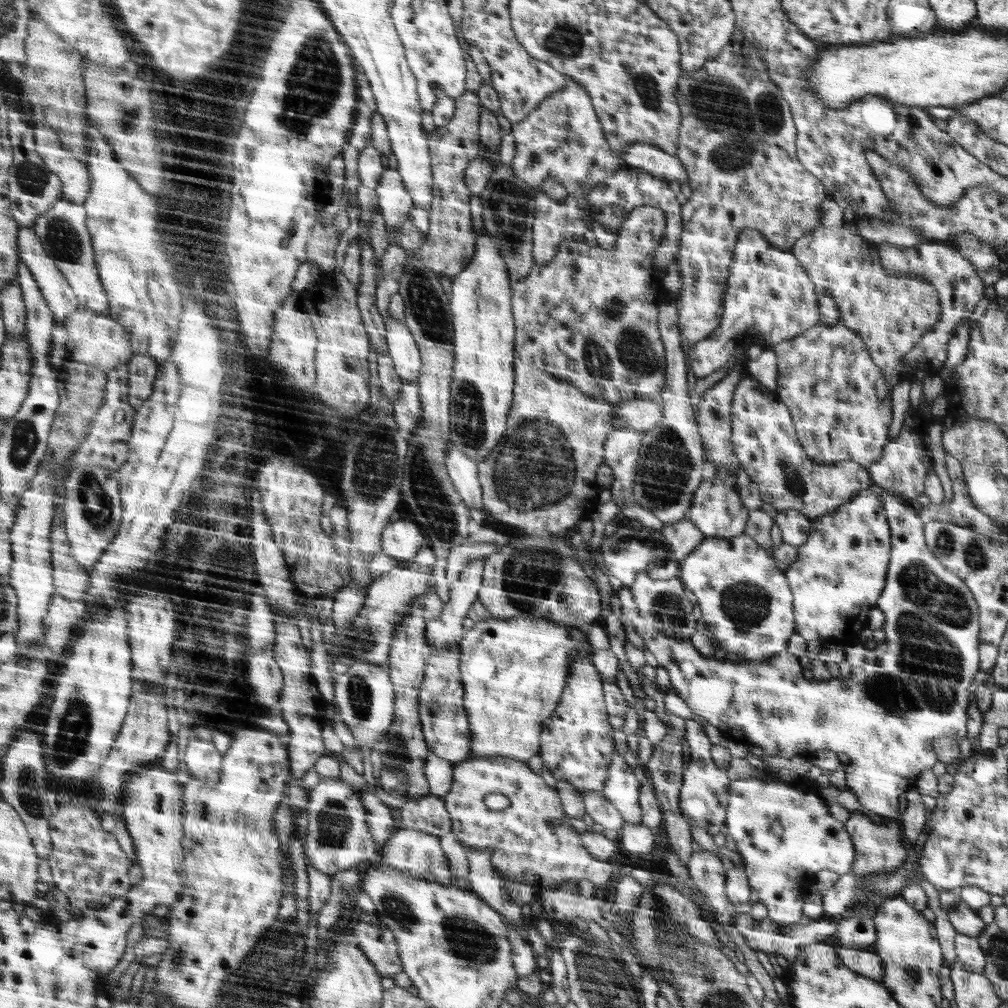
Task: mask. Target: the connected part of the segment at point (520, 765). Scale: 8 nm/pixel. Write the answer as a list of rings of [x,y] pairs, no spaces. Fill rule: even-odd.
[[[510,757],[462,761],[454,767],[450,791],[442,799],[451,820],[451,832],[462,847],[490,851],[497,873],[517,886],[527,887],[533,895],[582,878],[599,888],[612,876],[608,861],[595,858],[583,847],[581,834],[568,823],[558,794],[544,784],[540,772],[532,772],[524,762]],[[490,793],[504,794],[510,805],[500,811],[489,809],[484,798]],[[553,818],[564,818],[564,824],[550,824]]]

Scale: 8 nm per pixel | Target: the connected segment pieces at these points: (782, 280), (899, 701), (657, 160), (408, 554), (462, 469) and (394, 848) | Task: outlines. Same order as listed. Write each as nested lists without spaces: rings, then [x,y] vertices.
[[[749,229],[740,231],[736,247],[734,247],[723,309],[718,328],[704,341],[690,347],[690,368],[697,380],[728,367],[732,362],[738,362],[740,357],[737,354],[743,354],[743,352],[746,354],[754,344],[758,344],[765,350],[772,349],[774,345],[783,341],[790,341],[791,338],[799,336],[819,324],[820,318],[819,296],[816,295],[816,288],[810,275],[800,265],[800,260],[796,259],[791,251],[768,245],[768,240],[764,239],[764,235],[760,231]]]
[[[886,491],[879,496],[884,502],[892,534],[892,566],[887,573],[886,588],[879,598],[880,606],[876,606],[884,612],[882,630],[886,640],[874,650],[862,650],[859,644],[856,652],[852,647],[847,649],[846,662],[851,666],[848,679],[808,682],[808,678],[804,678],[804,662],[800,662],[800,656],[788,651],[764,661],[743,662],[734,658],[719,660],[706,657],[688,639],[656,634],[656,630],[638,615],[638,607],[632,600],[628,586],[624,585],[616,593],[622,603],[622,616],[641,634],[645,648],[652,652],[658,666],[668,671],[670,689],[678,693],[694,715],[701,716],[708,724],[720,729],[734,743],[748,748],[762,748],[767,756],[787,759],[802,756],[812,760],[818,750],[846,754],[849,758],[849,765],[844,767],[847,790],[858,797],[858,802],[866,810],[885,818],[897,819],[900,817],[900,797],[915,787],[924,771],[931,770],[936,764],[932,740],[938,736],[952,736],[958,742],[966,739],[966,713],[970,704],[968,688],[974,682],[974,676],[981,671],[978,670],[978,664],[981,664],[978,660],[981,610],[967,583],[944,568],[940,559],[928,548],[924,538],[925,524],[916,510],[896,494]]]
[[[645,142],[628,145],[623,159],[627,167],[636,167],[658,178],[664,178],[674,187],[688,182],[687,169],[676,155]]]
[[[404,516],[396,522],[389,522],[381,534],[382,551],[400,561],[413,559],[424,541],[418,525]]]
[[[451,438],[445,465],[448,466],[448,472],[458,493],[464,496],[464,504],[484,512],[483,490],[478,480],[477,463],[458,450],[451,442]]]
[[[399,827],[389,838],[377,863],[408,873],[412,878],[431,879],[432,882],[458,883],[451,876],[449,861],[440,847],[440,836],[434,836],[424,830]]]

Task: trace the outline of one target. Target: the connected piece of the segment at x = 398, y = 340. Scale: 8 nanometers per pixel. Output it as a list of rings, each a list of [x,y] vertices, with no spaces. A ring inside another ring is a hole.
[[[390,316],[384,322],[387,353],[393,360],[396,374],[401,380],[416,381],[420,375],[421,356],[410,329]]]

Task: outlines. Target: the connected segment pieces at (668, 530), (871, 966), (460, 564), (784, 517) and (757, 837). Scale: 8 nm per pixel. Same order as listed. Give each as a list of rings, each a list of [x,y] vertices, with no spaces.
[[[688,518],[665,524],[662,528],[662,534],[671,546],[678,564],[706,538],[703,531]]]
[[[841,946],[838,947],[838,953],[844,966],[851,968],[856,974],[875,979],[876,982],[883,981],[885,975],[883,962],[873,949],[855,949]]]
[[[499,541],[492,544],[480,544],[470,543],[464,544],[464,546],[455,546],[448,550],[446,556],[446,580],[448,584],[454,584],[460,573],[464,570],[465,564],[468,564],[471,560],[484,561],[484,558],[496,554],[499,551]]]
[[[797,510],[779,511],[774,516],[773,521],[776,526],[780,528],[782,540],[790,546],[802,546],[808,541],[809,534],[811,534],[812,521],[796,512]]]
[[[748,778],[748,780],[736,780],[731,781],[728,785],[729,803],[726,813],[726,830],[728,834],[736,841],[737,852],[742,857],[742,861],[745,866],[745,873],[747,874],[747,881],[753,893],[758,894],[759,901],[763,902],[768,909],[768,918],[774,921],[778,925],[796,925],[799,924],[800,918],[803,914],[803,895],[809,888],[814,888],[817,880],[817,874],[823,871],[832,871],[842,876],[843,874],[850,873],[852,865],[856,862],[856,850],[855,842],[848,836],[848,832],[844,830],[844,822],[840,826],[840,820],[836,820],[834,816],[830,816],[828,812],[828,806],[826,801],[822,800],[822,797],[818,798],[816,793],[808,794],[800,788],[794,788],[794,786],[788,786],[788,784],[782,784],[782,782],[776,782],[772,780],[758,780],[758,778]]]

